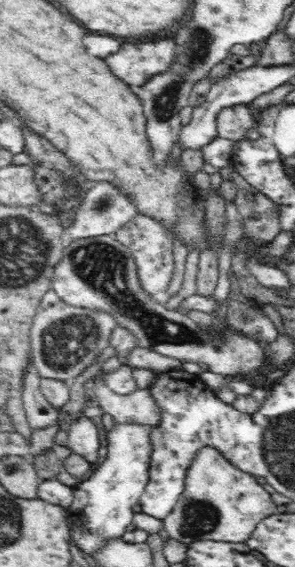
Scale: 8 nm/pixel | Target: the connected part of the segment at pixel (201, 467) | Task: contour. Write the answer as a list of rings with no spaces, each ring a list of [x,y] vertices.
[[[203,446],[185,472],[184,492],[173,511],[163,518],[169,536],[189,545],[198,541],[246,542],[260,520],[276,514],[276,504],[256,477],[244,473],[222,457],[218,449]]]

